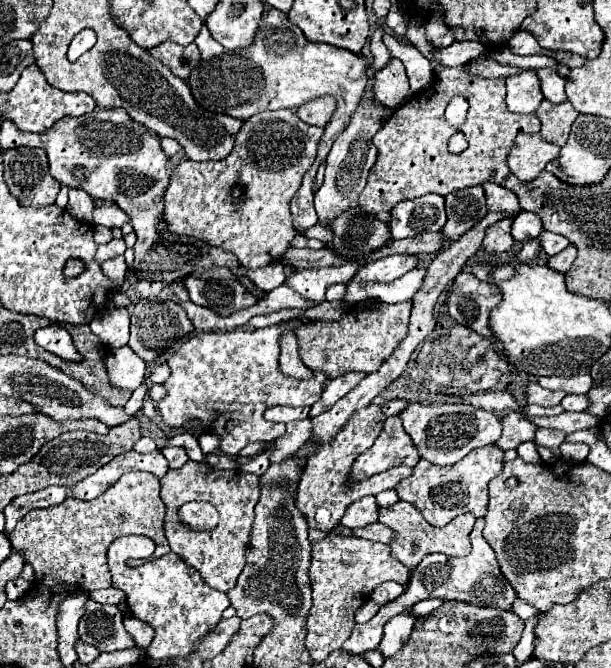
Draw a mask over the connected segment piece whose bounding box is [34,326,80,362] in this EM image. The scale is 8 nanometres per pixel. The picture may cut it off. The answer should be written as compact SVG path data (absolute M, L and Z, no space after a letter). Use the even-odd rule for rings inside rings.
M48 326L48 328L40 328L36 330L34 334L38 346L62 356L64 360L72 360L72 362L78 362L80 360L80 354L76 352L74 344L72 344L72 338L70 334L60 328L60 326Z

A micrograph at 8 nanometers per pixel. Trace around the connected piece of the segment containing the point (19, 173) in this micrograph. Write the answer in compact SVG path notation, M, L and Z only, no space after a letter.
M8 148L2 150L4 180L22 206L48 206L60 192L60 182L48 170L44 148Z

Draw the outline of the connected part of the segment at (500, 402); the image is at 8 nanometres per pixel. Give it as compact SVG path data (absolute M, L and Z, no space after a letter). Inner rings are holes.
M482 392L482 394L472 394L470 396L470 404L476 406L476 408L492 410L492 412L502 412L506 408L520 410L520 406L516 404L516 400L508 392Z

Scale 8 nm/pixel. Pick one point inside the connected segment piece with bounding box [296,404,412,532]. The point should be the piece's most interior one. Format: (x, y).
(325, 491)

